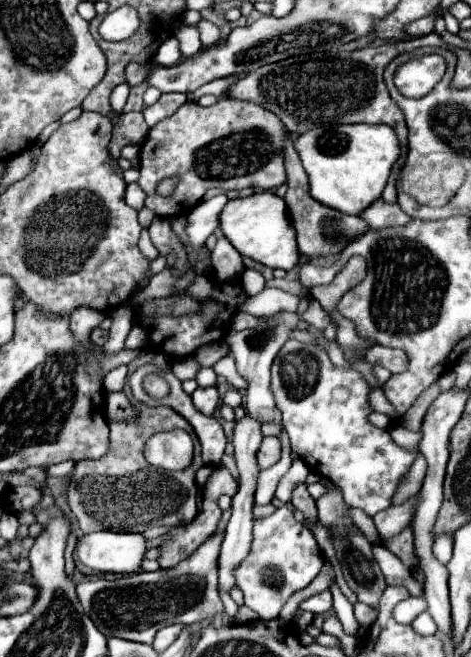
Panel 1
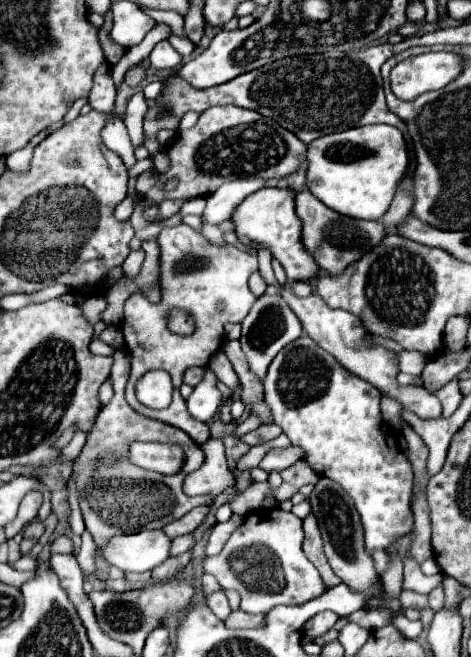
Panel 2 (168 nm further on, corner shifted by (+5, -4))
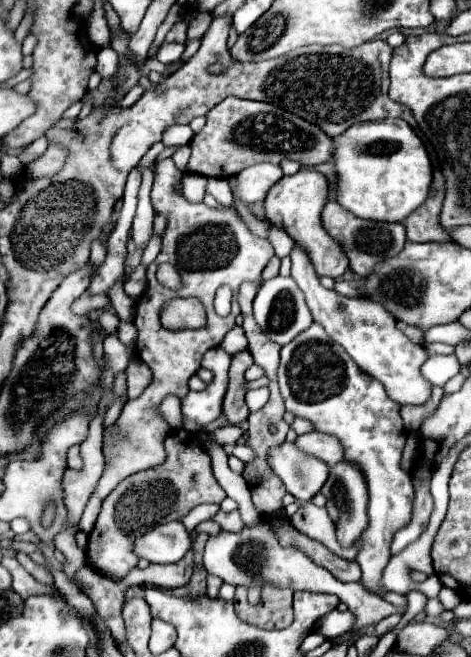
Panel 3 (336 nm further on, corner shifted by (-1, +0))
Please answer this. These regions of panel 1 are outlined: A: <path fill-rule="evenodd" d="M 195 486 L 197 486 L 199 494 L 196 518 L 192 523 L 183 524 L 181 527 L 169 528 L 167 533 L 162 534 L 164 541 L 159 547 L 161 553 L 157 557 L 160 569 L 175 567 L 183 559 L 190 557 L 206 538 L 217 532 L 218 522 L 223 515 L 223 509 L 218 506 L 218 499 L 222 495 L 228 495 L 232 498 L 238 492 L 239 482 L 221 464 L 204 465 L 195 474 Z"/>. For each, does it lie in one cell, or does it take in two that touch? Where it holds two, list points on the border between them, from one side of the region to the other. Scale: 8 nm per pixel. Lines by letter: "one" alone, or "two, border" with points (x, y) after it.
A: one

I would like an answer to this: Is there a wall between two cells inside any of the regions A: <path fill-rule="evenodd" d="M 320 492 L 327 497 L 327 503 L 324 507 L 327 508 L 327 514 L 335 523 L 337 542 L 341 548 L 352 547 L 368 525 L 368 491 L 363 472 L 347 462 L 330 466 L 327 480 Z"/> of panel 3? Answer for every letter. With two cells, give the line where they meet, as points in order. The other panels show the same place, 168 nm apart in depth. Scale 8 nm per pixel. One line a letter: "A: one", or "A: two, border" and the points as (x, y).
A: one

